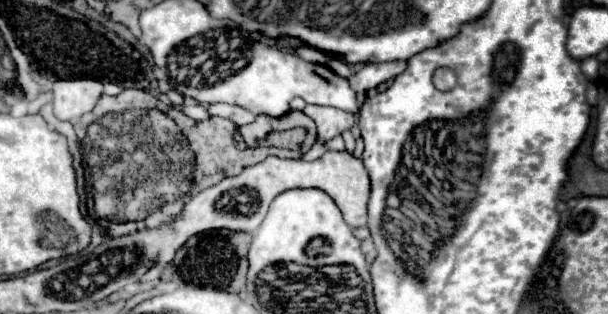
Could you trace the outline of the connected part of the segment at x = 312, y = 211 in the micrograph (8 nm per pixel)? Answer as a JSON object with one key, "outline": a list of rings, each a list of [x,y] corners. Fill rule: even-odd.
{"outline":[[[290,189],[280,193],[254,233],[252,245],[250,245],[250,271],[248,271],[248,281],[250,289],[254,289],[256,275],[274,263],[286,263],[294,261],[300,265],[312,265],[312,267],[322,267],[322,265],[332,265],[332,263],[344,263],[344,265],[354,265],[362,281],[366,283],[366,291],[372,291],[372,281],[370,281],[370,267],[366,263],[366,257],[360,249],[360,241],[354,237],[352,227],[346,225],[340,207],[334,203],[334,199],[324,193],[322,189]],[[322,237],[330,243],[328,249],[322,249],[318,255],[308,255],[306,247],[312,239]]]}

